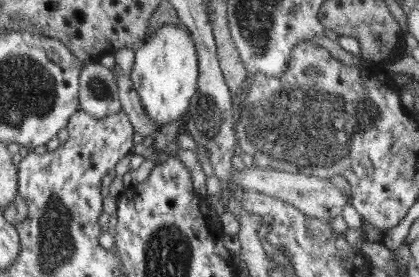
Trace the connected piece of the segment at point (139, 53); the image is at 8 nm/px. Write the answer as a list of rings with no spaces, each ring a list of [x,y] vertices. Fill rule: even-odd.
[[[179,21],[165,24],[158,31],[151,32],[134,50],[134,64],[129,76],[139,92],[145,112],[159,126],[183,118],[189,112],[191,100],[198,92],[198,47],[190,30]]]

